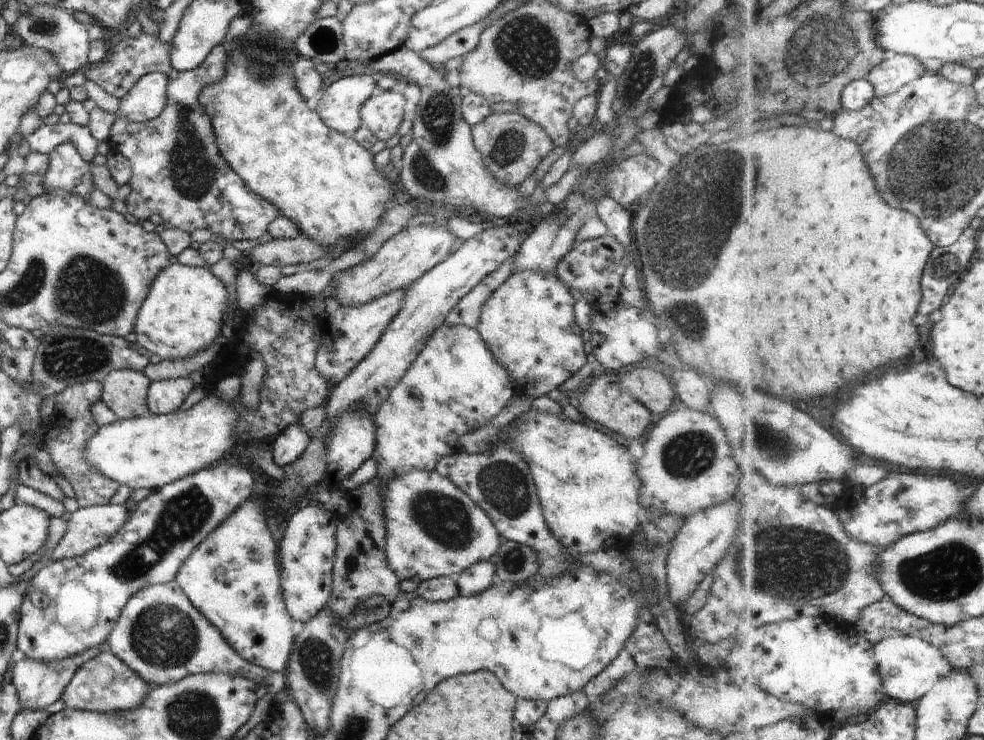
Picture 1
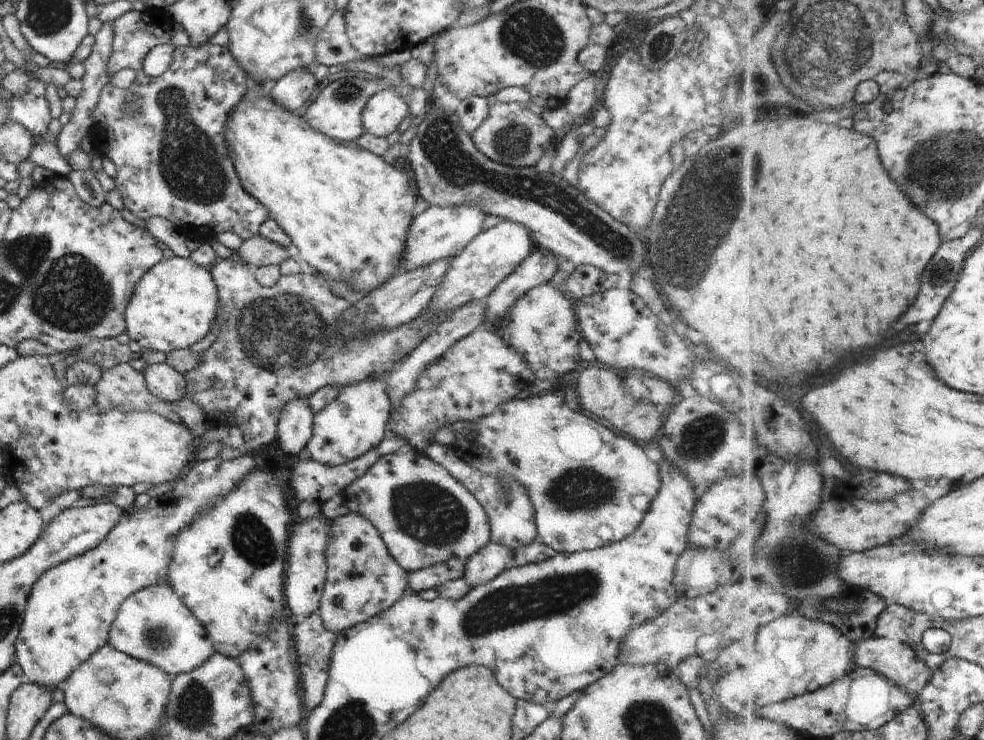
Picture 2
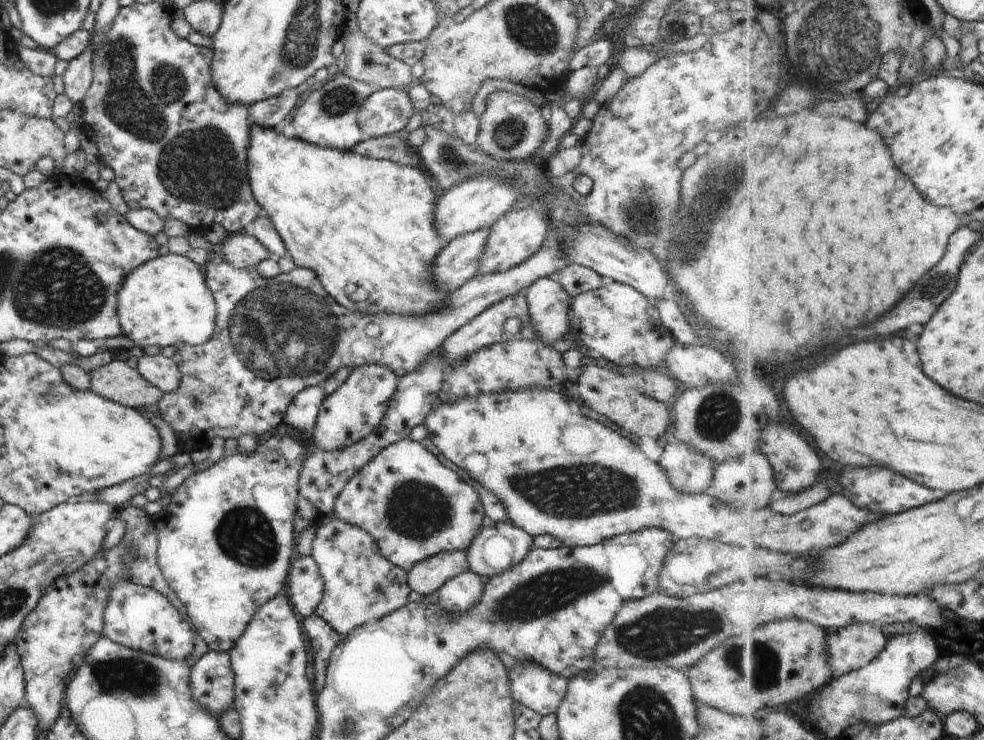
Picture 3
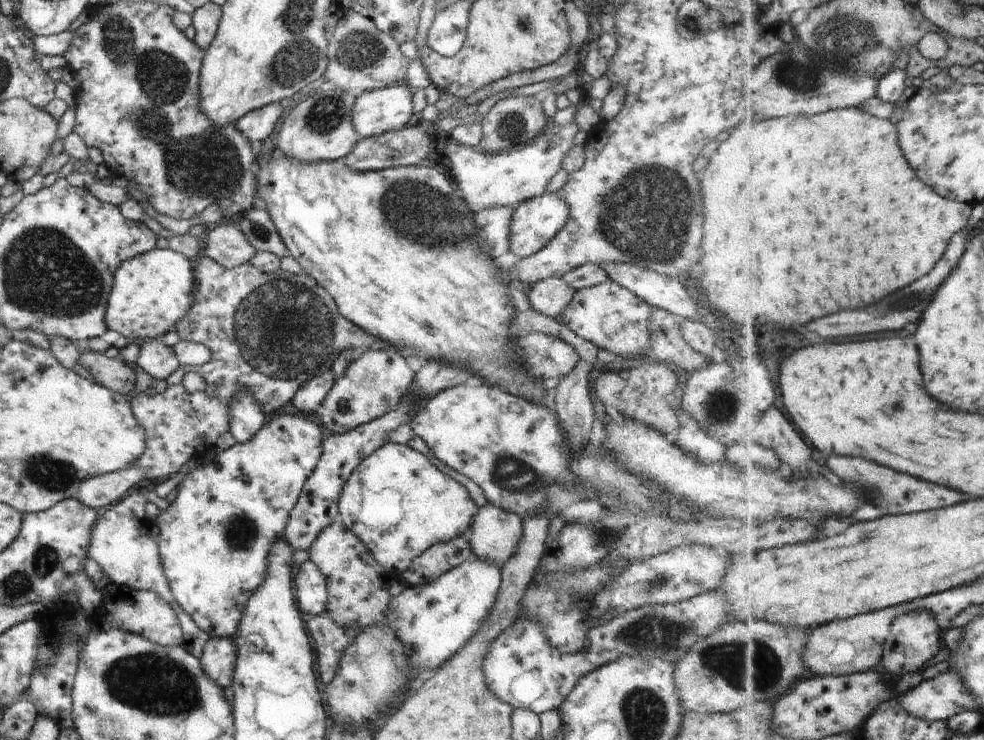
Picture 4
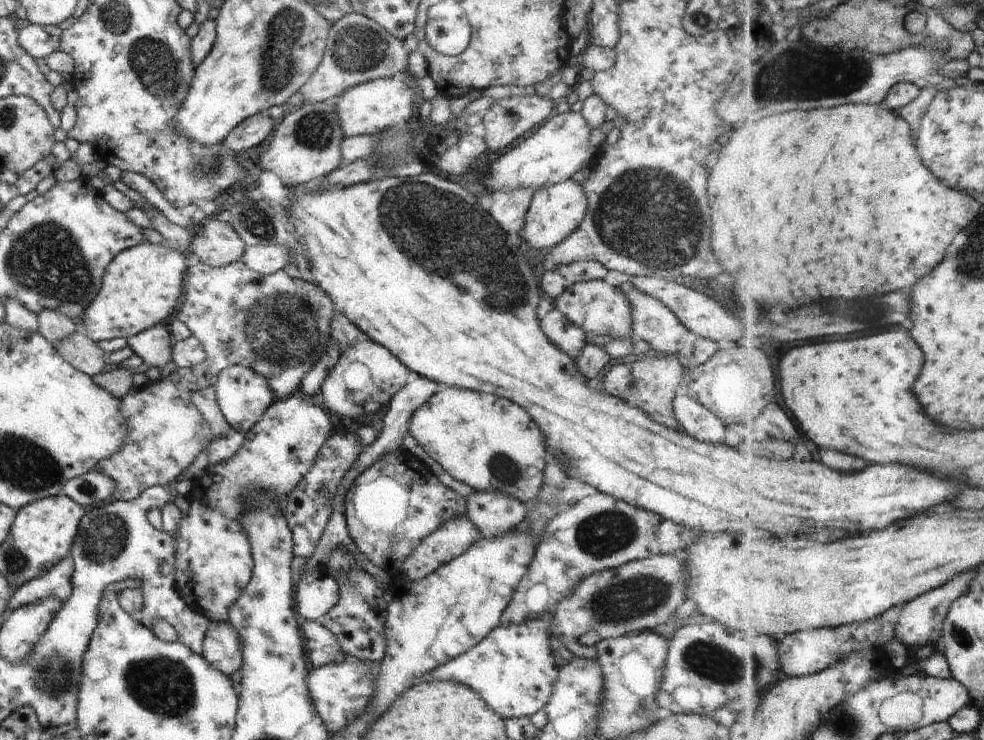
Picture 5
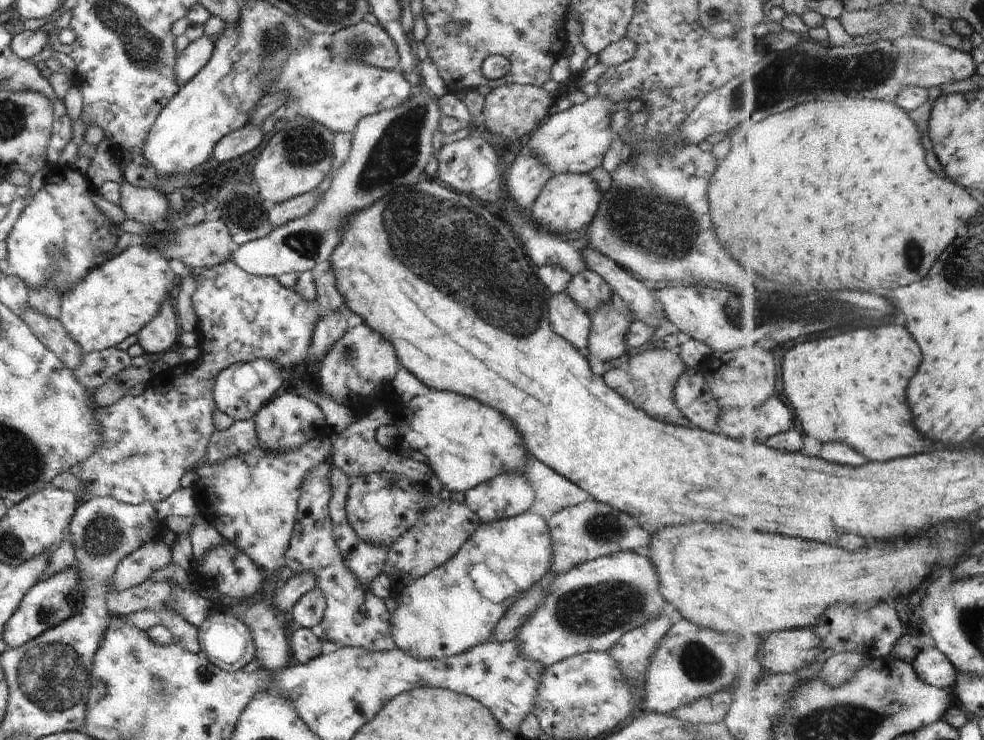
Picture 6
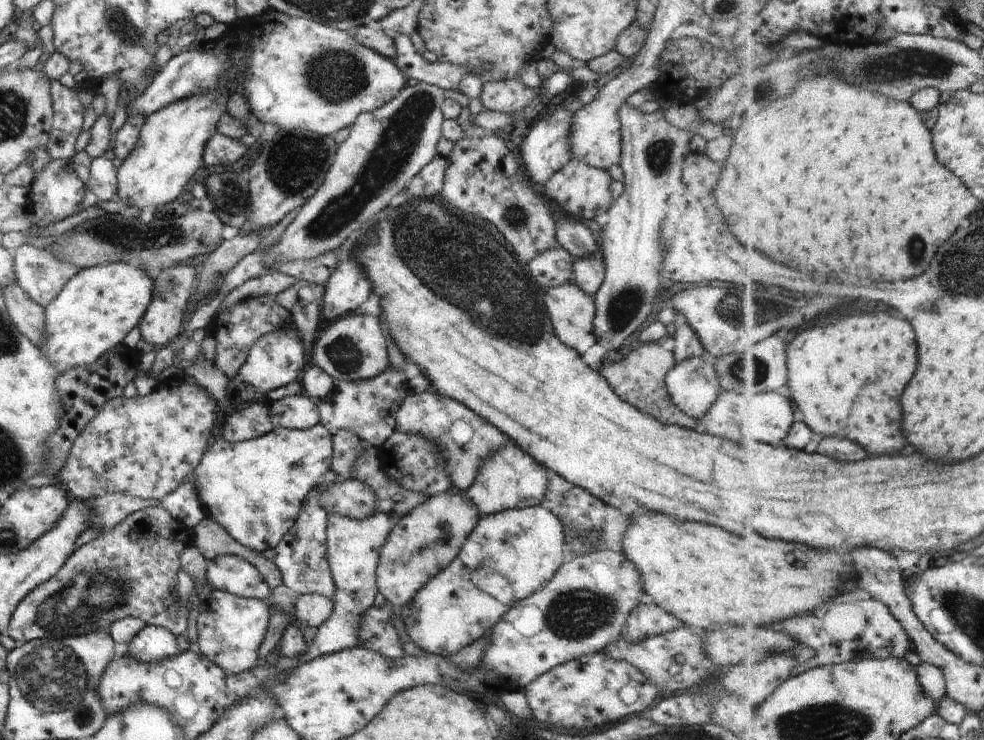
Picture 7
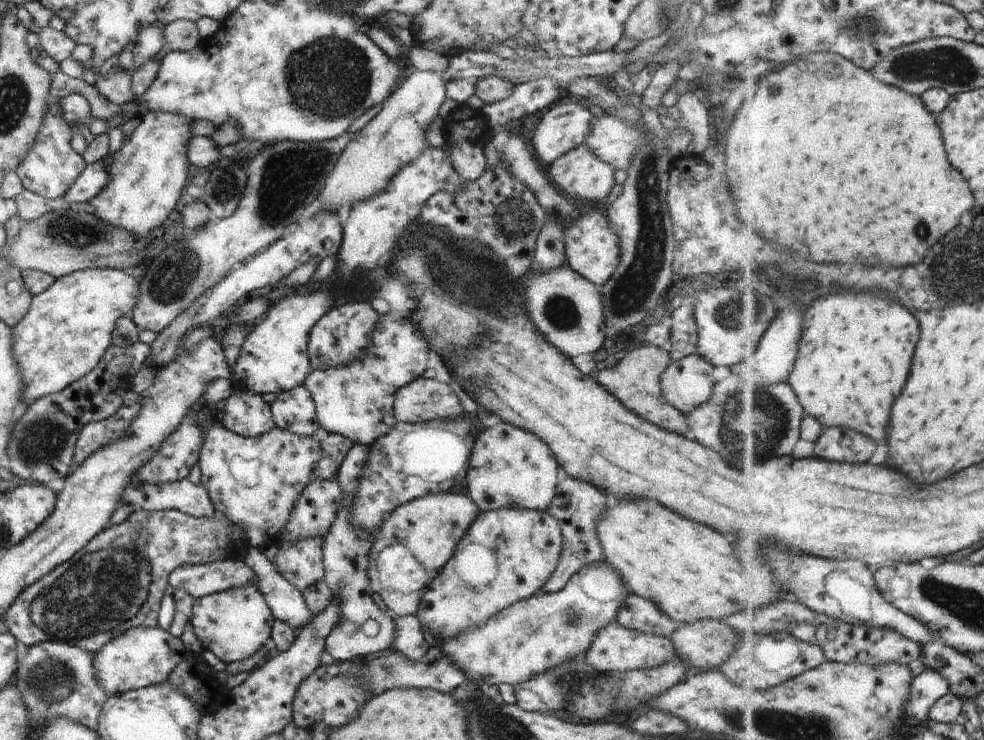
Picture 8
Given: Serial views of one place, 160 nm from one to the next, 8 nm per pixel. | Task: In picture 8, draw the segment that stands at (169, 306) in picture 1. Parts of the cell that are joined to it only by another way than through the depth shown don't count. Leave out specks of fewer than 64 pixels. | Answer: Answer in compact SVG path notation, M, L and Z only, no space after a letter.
M86 269L85 271L76 271L72 274L63 276L56 279L52 286L49 286L44 292L33 295L30 310L26 313L26 316L12 329L14 335L13 355L15 361L18 363L19 371L21 372L23 381L25 382L25 390L23 391L23 402L28 406L30 402L34 402L41 396L46 396L52 393L60 392L67 386L70 386L73 382L76 382L79 378L86 376L91 370L94 370L95 366L98 366L100 358L106 352L106 349L111 345L112 333L116 328L116 322L122 317L131 317L133 310L139 297L139 284L134 277L126 274L126 272L120 269Z

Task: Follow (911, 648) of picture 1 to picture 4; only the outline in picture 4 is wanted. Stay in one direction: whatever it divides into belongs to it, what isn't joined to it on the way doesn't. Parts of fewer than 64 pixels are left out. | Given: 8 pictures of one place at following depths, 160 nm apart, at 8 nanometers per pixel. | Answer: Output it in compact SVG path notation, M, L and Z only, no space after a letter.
M882 610L876 614L862 614L858 618L833 620L810 630L805 659L812 675L851 675L878 670L889 636L893 633L896 610Z

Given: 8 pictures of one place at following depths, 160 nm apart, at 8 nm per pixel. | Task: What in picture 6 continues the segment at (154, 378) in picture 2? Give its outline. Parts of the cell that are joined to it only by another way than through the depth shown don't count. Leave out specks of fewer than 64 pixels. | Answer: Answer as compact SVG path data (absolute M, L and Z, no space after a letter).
M166 299L159 313L137 334L138 346L146 354L160 354L174 349L178 345L178 324L175 302Z

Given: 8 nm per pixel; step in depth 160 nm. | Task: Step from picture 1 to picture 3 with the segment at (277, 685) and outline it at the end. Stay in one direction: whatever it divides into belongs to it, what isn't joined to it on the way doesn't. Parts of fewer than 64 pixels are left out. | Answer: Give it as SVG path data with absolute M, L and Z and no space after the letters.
M116 583L111 587L103 616L103 635L131 649L150 653L171 661L189 662L193 656L195 632L163 594L138 583Z

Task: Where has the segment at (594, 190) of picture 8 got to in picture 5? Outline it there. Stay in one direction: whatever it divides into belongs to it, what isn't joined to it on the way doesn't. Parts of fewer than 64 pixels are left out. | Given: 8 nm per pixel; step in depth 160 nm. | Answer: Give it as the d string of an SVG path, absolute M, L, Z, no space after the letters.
M570 179L538 189L533 194L524 226L519 232L524 243L523 247L531 246L534 250L542 250L542 248L550 248L550 246L560 244L583 221L587 204L587 198L580 184L576 181L572 182Z

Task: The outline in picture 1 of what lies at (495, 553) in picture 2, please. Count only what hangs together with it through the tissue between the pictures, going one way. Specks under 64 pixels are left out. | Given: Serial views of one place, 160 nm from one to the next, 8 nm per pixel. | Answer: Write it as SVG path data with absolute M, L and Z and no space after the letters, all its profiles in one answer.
M480 561L454 576L458 592L462 597L480 594L492 587L496 569L493 563Z

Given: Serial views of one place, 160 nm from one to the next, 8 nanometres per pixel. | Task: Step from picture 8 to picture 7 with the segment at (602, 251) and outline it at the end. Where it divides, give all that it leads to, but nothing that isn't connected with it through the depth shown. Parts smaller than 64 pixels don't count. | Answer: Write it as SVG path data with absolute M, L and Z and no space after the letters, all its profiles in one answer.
M592 254L581 259L575 258L572 270L574 284L586 291L586 294L594 296L604 282L606 267L600 254Z

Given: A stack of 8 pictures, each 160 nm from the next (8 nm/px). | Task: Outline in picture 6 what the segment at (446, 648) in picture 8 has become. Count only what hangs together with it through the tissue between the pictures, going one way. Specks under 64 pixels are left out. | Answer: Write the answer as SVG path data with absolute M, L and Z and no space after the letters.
M626 551L614 553L605 557L600 557L594 561L589 561L588 563L583 563L582 565L572 568L570 571L560 574L555 579L555 582L551 585L550 593L546 598L546 601L534 612L534 615L529 619L529 622L522 626L522 629L518 632L514 642L519 648L519 653L522 653L531 661L540 662L545 668L575 655L591 651L607 652L612 646L615 646L620 641L620 638L624 636L624 634L627 634L628 632L643 626L647 621L664 614L664 610L668 603L660 595L660 586L658 574L656 573L655 567L651 564L651 560L646 552Z

